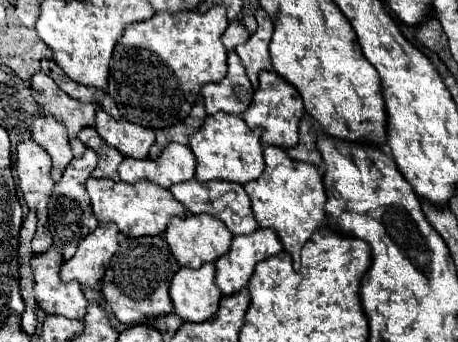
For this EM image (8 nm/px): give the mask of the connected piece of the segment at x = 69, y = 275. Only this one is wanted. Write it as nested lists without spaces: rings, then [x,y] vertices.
[[[98,225],[94,233],[90,233],[86,239],[82,239],[82,243],[78,245],[78,251],[74,253],[72,259],[64,261],[60,267],[60,277],[64,283],[70,281],[78,281],[82,287],[96,287],[114,255],[114,251],[118,249],[118,227],[114,225]]]

